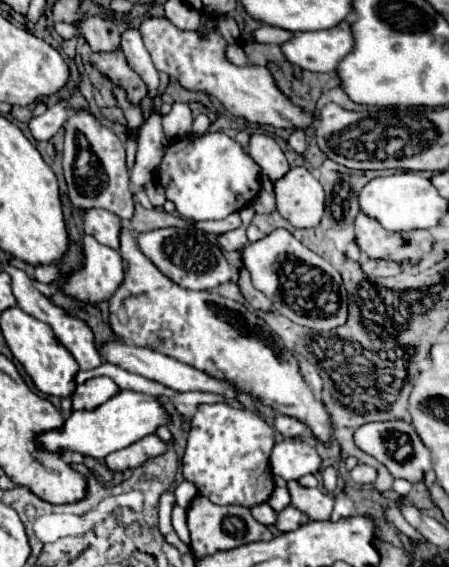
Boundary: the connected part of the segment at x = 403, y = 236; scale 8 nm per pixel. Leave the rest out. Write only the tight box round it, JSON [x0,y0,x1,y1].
[356,212,432,262]

